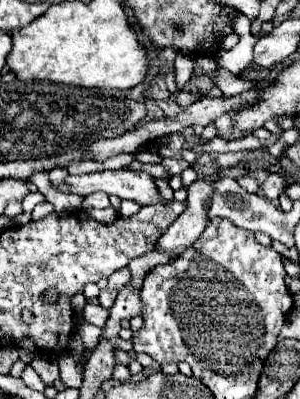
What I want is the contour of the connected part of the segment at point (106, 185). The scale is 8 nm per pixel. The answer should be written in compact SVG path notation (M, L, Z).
M95 171L87 175L67 175L61 187L55 187L63 193L79 193L89 195L93 191L105 191L109 195L117 195L119 199L131 199L139 205L161 203L161 195L153 183L153 177L145 171Z

